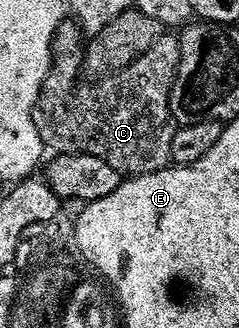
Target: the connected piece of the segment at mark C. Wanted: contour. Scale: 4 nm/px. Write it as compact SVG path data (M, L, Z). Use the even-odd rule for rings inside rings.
M70 23L60 24L51 40L51 69L33 110L35 129L43 145L55 154L80 152L93 154L93 158L105 158L105 162L121 174L140 176L168 167L177 127L169 110L169 90L177 74L178 35L165 34L157 38L145 54L120 72L108 75L102 81L103 88L98 88L95 82L79 84L85 48L81 40L79 44L80 29ZM150 60L167 73L147 72L146 63Z

